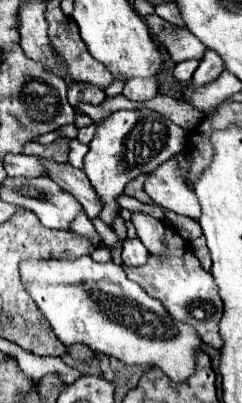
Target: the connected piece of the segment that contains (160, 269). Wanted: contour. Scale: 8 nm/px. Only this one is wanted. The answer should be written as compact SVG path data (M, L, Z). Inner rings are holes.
M169 226L165 228L163 244L165 244L165 254L161 258L149 256L149 260L143 266L135 266L135 268L123 266L127 278L137 282L149 296L157 298L175 320L191 324L205 344L219 350L223 346L223 340L219 334L219 320L223 314L223 304L217 294L213 276L207 270L203 270L189 242L185 242L175 228L169 228Z

